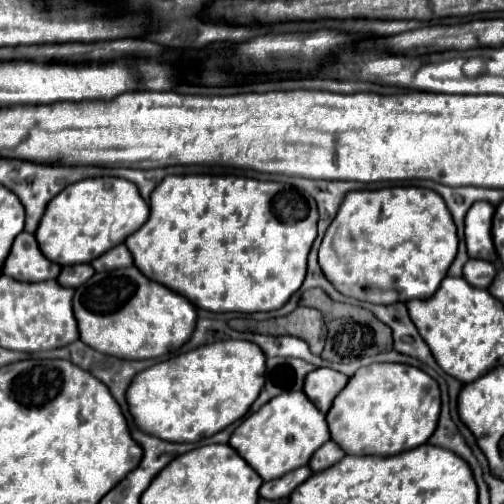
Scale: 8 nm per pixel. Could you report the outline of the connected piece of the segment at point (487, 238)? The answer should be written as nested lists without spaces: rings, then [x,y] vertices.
[[[477,201],[465,219],[465,241],[469,257],[481,257],[485,261],[497,261],[497,251],[493,247],[491,225],[495,207],[487,201]]]

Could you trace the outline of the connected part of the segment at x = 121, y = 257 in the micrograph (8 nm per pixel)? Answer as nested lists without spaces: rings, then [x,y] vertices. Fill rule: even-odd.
[[[117,245],[115,249],[97,257],[91,265],[95,271],[113,271],[113,269],[121,269],[125,265],[133,265],[133,257],[131,257],[127,245]]]

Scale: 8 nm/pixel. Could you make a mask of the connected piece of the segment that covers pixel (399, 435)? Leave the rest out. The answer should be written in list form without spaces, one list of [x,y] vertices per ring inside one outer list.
[[[403,363],[361,367],[335,397],[327,413],[331,439],[349,455],[397,455],[403,447],[427,443],[441,411],[439,385],[425,371]]]

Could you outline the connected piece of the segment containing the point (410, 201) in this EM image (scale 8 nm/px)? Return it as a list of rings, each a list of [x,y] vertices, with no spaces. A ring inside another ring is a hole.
[[[383,187],[375,191],[351,191],[345,195],[319,247],[319,265],[333,285],[347,297],[367,303],[391,305],[409,299],[429,299],[441,285],[457,255],[457,229],[445,201],[423,187]]]

